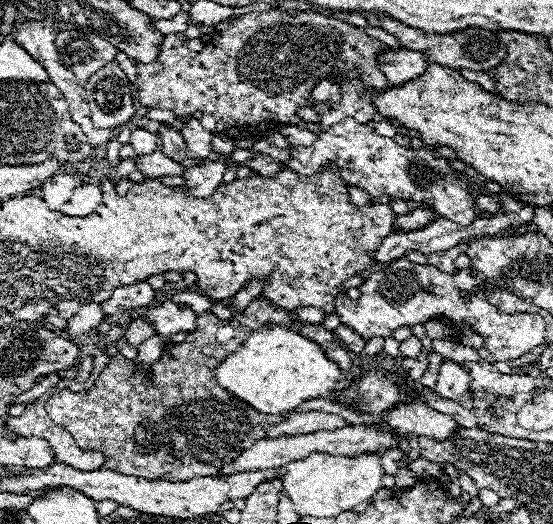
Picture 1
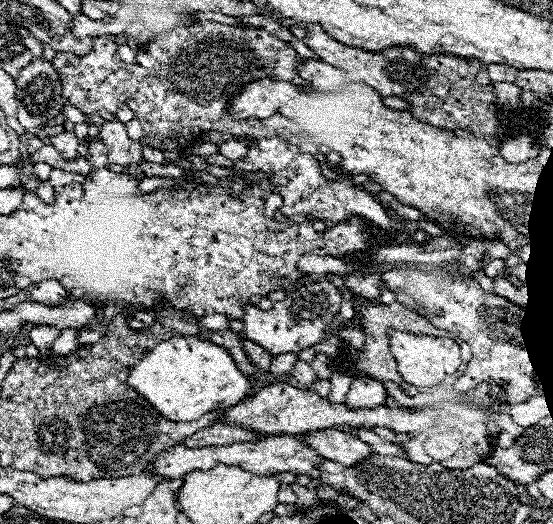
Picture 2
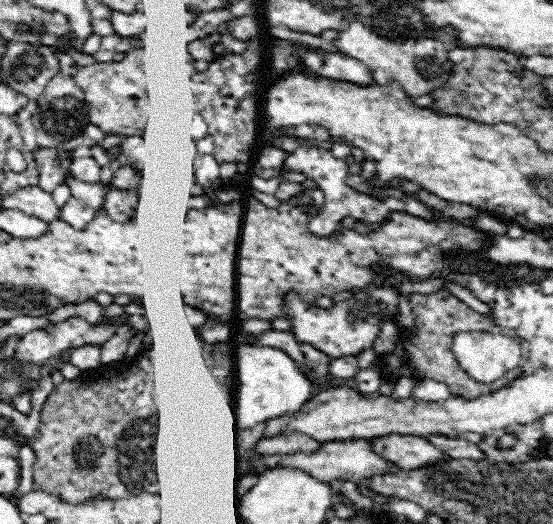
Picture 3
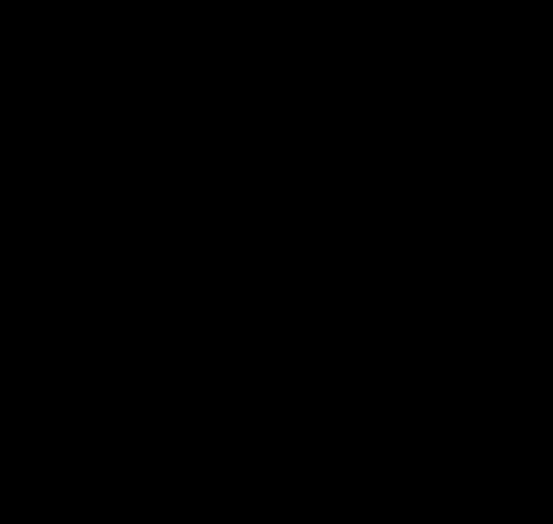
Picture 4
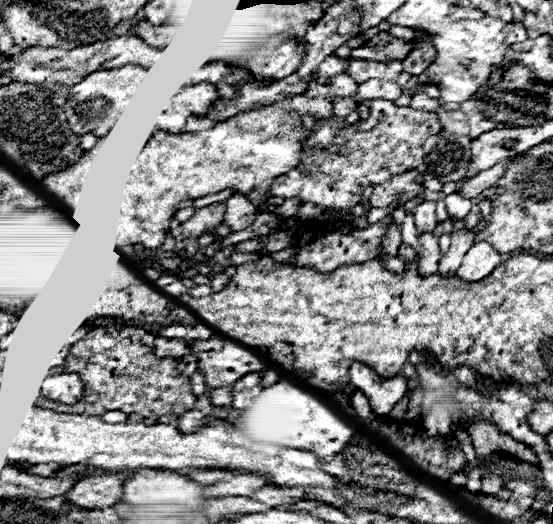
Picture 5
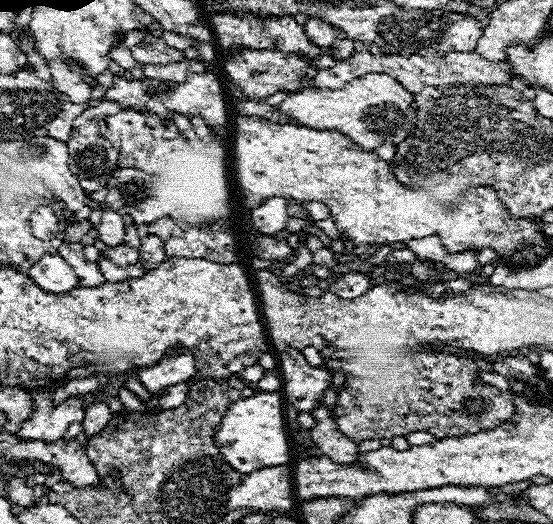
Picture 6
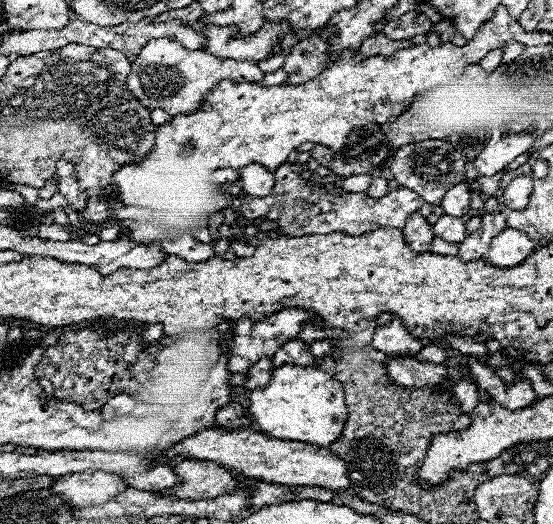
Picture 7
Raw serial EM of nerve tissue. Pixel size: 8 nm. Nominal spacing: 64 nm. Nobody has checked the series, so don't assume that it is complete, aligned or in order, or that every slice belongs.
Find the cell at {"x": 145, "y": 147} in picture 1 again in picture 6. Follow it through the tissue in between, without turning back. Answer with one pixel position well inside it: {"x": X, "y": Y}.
{"x": 111, "y": 230}

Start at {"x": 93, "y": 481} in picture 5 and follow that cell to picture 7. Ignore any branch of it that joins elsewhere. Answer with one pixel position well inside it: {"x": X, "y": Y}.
{"x": 84, "y": 490}

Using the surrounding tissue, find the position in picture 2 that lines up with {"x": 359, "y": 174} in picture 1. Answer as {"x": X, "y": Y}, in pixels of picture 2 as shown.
{"x": 281, "y": 189}

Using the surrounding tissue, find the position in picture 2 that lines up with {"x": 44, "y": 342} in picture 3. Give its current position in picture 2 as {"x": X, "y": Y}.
{"x": 5, "y": 323}

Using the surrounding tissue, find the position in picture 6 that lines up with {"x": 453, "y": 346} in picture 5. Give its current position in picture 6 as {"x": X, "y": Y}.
{"x": 80, "y": 346}

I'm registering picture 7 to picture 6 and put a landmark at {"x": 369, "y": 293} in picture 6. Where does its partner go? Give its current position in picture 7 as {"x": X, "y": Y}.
{"x": 172, "y": 257}

